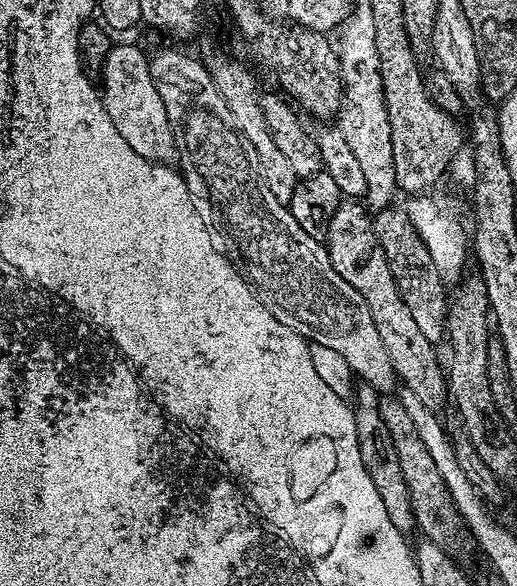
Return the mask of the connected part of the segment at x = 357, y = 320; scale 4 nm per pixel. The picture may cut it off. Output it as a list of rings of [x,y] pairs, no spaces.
[[[164,49],[161,53],[151,54],[148,66],[158,87],[158,95],[162,95],[162,103],[166,103],[166,119],[172,128],[176,157],[180,161],[178,172],[184,179],[184,188],[190,191],[194,207],[210,231],[212,248],[233,263],[244,260],[242,269],[247,280],[270,302],[278,323],[286,323],[290,331],[302,335],[312,345],[338,351],[363,384],[372,385],[381,394],[391,394],[397,388],[398,378],[392,369],[386,346],[378,335],[378,327],[374,327],[374,319],[370,319],[366,299],[362,299],[362,295],[354,291],[354,287],[350,287],[338,271],[334,271],[327,248],[317,238],[306,235],[306,231],[298,227],[298,219],[294,219],[292,210],[278,203],[278,199],[274,199],[272,192],[266,188],[266,183],[262,183],[248,155],[248,147],[234,127],[234,119],[230,119],[226,99],[218,95],[218,87],[214,87],[205,62],[180,49]]]

